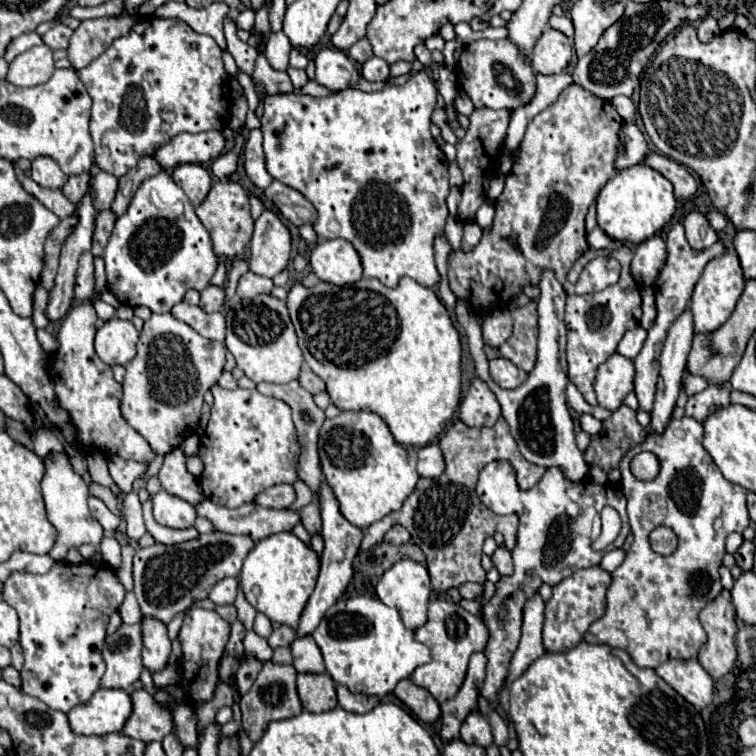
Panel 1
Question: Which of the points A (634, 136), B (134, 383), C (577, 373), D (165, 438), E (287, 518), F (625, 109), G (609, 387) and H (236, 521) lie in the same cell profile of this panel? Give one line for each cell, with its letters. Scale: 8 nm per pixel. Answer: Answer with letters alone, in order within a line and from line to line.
A
B D
C
E H
F
G

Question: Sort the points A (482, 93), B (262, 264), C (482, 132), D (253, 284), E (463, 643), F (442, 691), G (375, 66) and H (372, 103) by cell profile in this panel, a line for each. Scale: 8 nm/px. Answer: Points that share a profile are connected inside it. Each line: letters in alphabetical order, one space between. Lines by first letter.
A
B
C
D
E F
G
H

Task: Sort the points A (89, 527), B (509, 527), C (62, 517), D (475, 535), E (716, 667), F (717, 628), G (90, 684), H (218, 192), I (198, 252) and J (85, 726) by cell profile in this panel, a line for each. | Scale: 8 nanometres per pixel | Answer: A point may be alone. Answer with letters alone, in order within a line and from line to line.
A C
B D
E F
G
H
I
J

